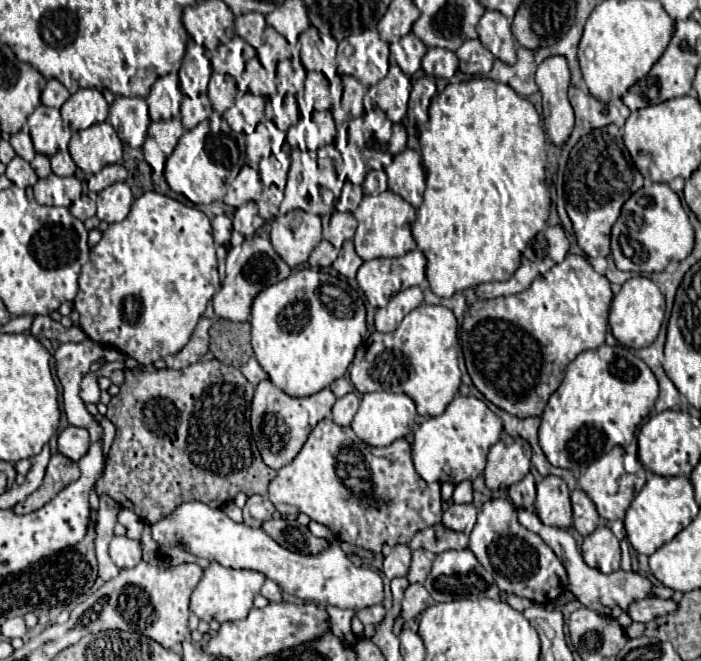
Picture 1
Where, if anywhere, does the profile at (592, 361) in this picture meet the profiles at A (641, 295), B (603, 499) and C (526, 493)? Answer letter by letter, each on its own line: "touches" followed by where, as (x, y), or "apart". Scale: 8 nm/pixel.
A: touches (626, 347)
B: touches (605, 454)
C: apart

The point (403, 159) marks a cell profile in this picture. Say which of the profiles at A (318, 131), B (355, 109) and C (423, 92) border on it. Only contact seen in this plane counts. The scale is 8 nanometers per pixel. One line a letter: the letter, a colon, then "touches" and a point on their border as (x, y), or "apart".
A: apart
B: apart
C: apart

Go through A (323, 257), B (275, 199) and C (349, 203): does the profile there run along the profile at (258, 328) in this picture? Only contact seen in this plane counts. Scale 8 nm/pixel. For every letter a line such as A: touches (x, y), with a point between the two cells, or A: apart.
A: touches (313, 268)
B: apart
C: apart

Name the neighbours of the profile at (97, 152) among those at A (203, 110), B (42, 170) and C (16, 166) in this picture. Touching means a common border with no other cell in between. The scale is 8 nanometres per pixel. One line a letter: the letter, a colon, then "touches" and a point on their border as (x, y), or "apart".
A: apart
B: apart
C: apart

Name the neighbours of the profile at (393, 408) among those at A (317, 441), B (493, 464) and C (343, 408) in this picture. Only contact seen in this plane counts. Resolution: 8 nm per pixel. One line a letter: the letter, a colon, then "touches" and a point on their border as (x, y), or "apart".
A: touches (368, 444)
B: apart
C: touches (357, 410)

